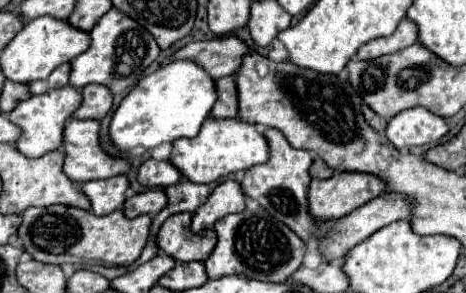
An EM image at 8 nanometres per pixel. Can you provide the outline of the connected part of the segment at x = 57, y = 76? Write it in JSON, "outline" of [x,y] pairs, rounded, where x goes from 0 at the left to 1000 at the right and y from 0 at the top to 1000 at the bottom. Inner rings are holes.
{"outline":[[[135,215],[135,229],[122,229],[101,270],[84,270],[84,276],[67,283],[62,304],[71,324],[84,324],[84,317],[105,311],[105,304],[139,297],[148,283],[148,249],[152,249],[152,215]]]}

